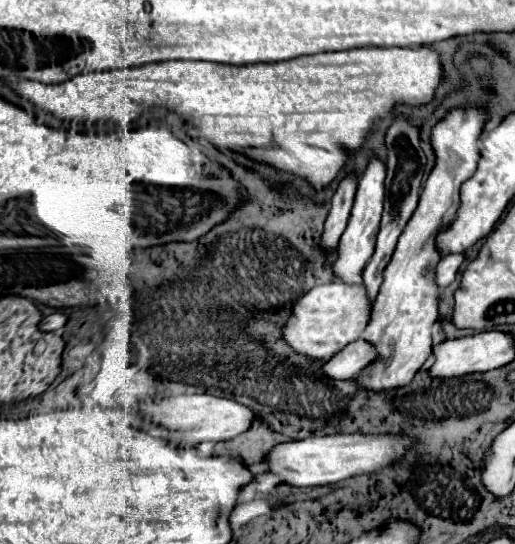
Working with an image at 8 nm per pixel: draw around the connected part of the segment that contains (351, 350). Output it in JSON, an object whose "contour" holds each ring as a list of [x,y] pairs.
{"contour":[[[354,340],[352,344],[348,344],[348,348],[340,350],[324,364],[324,376],[328,376],[330,380],[354,378],[364,366],[368,366],[376,358],[376,352],[372,350],[374,348],[368,342]]]}

